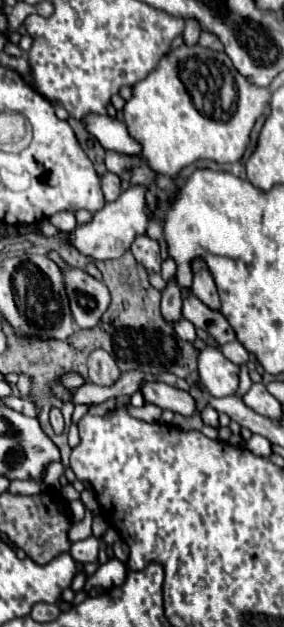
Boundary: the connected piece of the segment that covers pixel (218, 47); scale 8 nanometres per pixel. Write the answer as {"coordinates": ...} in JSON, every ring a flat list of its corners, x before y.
{"coordinates":[[204,31,202,35,200,35,200,41,198,41,200,45,204,45,204,47,210,47,210,49,214,49,214,51,222,51,224,49,224,43,214,35,214,33,208,33,208,31]]}

